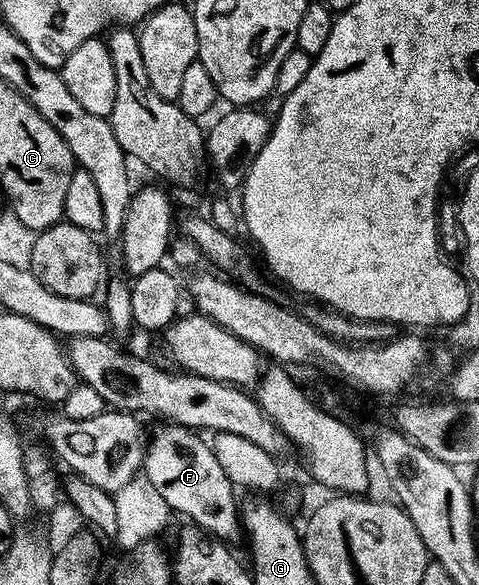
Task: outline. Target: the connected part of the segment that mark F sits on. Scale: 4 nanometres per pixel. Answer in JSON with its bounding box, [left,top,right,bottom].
[142,424,241,544]

